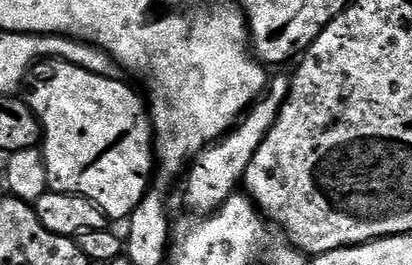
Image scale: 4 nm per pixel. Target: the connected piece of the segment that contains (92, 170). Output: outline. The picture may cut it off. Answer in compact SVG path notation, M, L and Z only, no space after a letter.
M41 60L28 71L26 101L36 113L42 131L44 163L48 173L49 191L76 194L90 200L109 218L127 220L149 193L148 181L154 170L154 135L152 119L145 99L140 98L119 77L107 78L69 62Z

